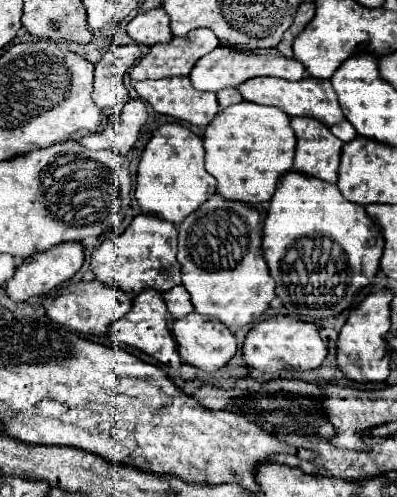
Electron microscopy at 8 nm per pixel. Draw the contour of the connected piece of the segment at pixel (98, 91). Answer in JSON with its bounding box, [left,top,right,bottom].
[92,43,140,117]

